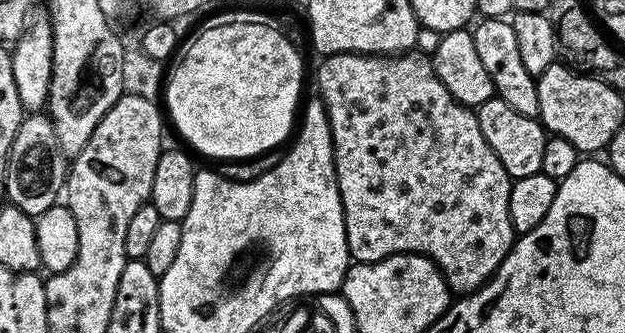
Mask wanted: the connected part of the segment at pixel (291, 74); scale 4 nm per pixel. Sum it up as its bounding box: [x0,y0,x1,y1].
[164,21,302,161]

